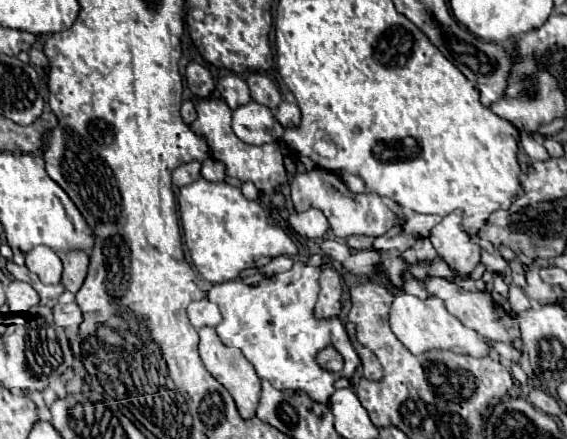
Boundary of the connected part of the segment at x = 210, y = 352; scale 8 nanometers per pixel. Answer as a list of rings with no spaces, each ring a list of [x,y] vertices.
[[[201,327],[199,329],[199,355],[201,355],[205,369],[231,393],[231,397],[235,399],[235,405],[239,409],[239,415],[243,419],[255,417],[257,403],[261,397],[261,381],[257,377],[255,369],[251,367],[251,363],[243,357],[243,353],[239,349],[223,345],[213,327]]]

